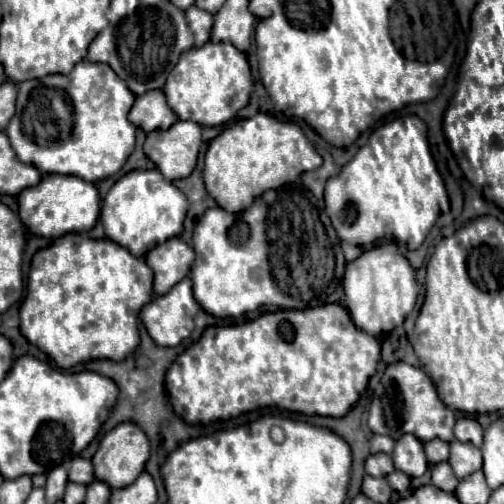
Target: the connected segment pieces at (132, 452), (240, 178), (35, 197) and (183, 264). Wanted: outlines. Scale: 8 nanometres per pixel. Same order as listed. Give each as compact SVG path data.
M119 423L99 443L97 453L93 455L93 467L95 467L95 479L107 483L111 489L127 487L131 485L139 473L145 469L145 463L149 459L149 439L147 435L135 425L135 423Z
M257 113L251 119L239 119L221 131L205 153L203 181L207 193L229 213L249 209L251 201L269 189L293 183L301 173L317 169L321 155L307 141L297 123L277 121L273 115Z
M45 175L35 187L19 193L19 217L27 229L41 237L61 237L65 233L89 231L99 217L99 193L93 183L71 175Z
M173 237L153 247L145 255L145 261L155 273L155 281L153 281L155 295L165 295L177 281L187 277L193 257L195 257L193 249L179 237Z

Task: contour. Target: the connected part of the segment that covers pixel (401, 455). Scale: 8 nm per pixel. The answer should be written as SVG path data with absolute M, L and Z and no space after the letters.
M405 435L395 443L393 451L395 469L403 471L409 477L421 477L427 471L427 459L423 453L423 443L413 435Z

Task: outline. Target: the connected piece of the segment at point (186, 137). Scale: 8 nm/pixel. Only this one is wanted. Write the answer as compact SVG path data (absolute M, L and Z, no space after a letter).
M179 119L165 131L155 129L147 133L143 149L145 155L157 165L161 175L175 181L191 175L202 144L202 126Z

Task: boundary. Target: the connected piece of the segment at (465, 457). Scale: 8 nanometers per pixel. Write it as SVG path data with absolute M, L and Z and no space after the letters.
M453 441L451 443L451 457L449 457L449 465L453 467L453 473L459 479L469 477L473 471L479 471L483 465L481 459L481 449L469 443L461 443L461 441Z

